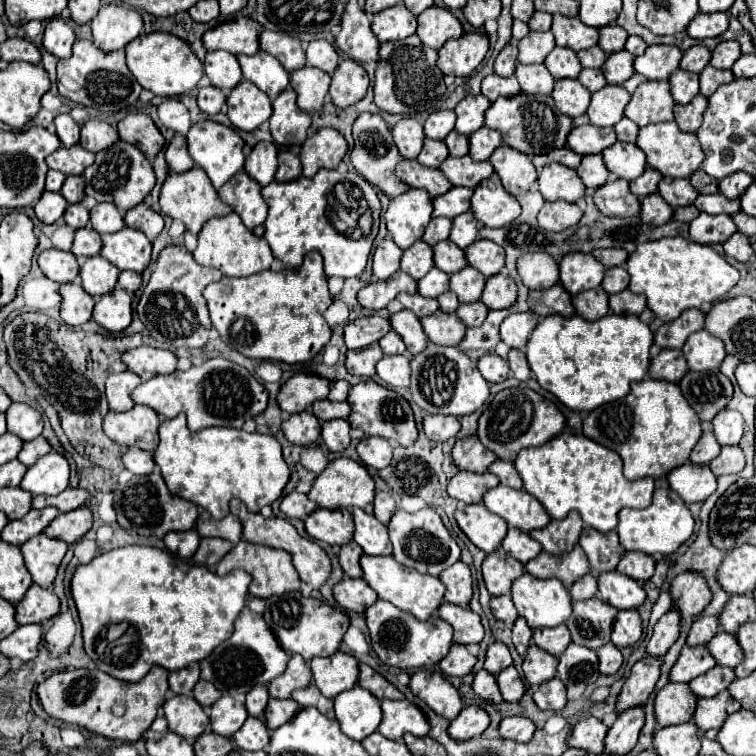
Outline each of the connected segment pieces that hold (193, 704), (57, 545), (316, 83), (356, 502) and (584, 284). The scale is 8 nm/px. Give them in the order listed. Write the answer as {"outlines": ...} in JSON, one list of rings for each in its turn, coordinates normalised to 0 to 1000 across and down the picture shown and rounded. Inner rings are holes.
{"outlines":[[[[230,919],[214,933],[214,940],[222,954],[225,967],[246,978],[265,975],[278,956],[270,938],[262,933],[262,927],[257,927],[257,922]]],[[[53,705],[37,713],[26,726],[45,771],[53,776],[69,774],[77,761],[77,750],[90,729],[90,721],[79,713],[69,713]]],[[[399,89],[384,97],[384,112],[394,123],[397,144],[405,149],[418,149],[426,144],[437,110],[437,99],[418,89]]],[[[447,604],[442,610],[437,610],[431,615],[431,620],[418,631],[407,657],[413,663],[418,663],[423,671],[434,671],[434,673],[466,673],[466,671],[476,671],[484,679],[492,679],[492,665],[495,665],[495,634],[487,628],[487,620],[474,612],[466,610],[460,604]]],[[[757,332],[741,345],[741,377],[759,393],[767,385],[788,382],[799,369],[799,351],[778,335]]]]}

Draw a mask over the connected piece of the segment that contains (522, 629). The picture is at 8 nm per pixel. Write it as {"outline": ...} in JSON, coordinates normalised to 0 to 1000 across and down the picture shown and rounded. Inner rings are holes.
{"outline":[[[685,816],[680,829],[677,829],[677,848],[680,848],[683,861],[688,866],[696,866],[696,858],[698,858],[701,848],[704,848],[704,832],[698,829],[698,824],[690,816]]]}

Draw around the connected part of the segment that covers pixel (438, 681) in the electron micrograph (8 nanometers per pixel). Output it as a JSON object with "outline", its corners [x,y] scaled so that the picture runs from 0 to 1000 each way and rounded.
{"outline":[[[550,888],[542,898],[542,914],[556,922],[569,938],[590,951],[601,951],[611,940],[611,925],[601,906],[582,890]]]}

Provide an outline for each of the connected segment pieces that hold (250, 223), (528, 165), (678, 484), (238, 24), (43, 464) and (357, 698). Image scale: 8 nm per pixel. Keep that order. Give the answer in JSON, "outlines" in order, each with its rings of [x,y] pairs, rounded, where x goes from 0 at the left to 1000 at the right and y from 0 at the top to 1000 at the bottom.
{"outlines":[[[[325,226],[312,229],[302,242],[288,250],[291,263],[304,271],[328,303],[336,303],[352,292],[354,271],[347,266],[344,245],[325,231]]],[[[667,189],[651,202],[648,216],[659,229],[667,250],[680,261],[688,255],[696,255],[701,245],[712,237],[709,221],[704,218],[701,208]]],[[[913,610],[886,623],[884,639],[907,668],[934,663],[947,649],[947,631],[937,615],[918,615]]],[[[317,20],[307,28],[291,30],[283,38],[275,38],[267,54],[275,67],[280,67],[283,62],[325,62],[325,65],[302,65],[302,70],[336,73],[344,67],[341,44],[344,44],[344,33],[336,25]]],[[[66,597],[37,618],[26,644],[42,655],[77,655],[93,639],[93,612],[77,597]]],[[[476,906],[450,917],[442,925],[442,938],[452,970],[468,980],[479,980],[492,972],[505,954],[503,927]]]]}

